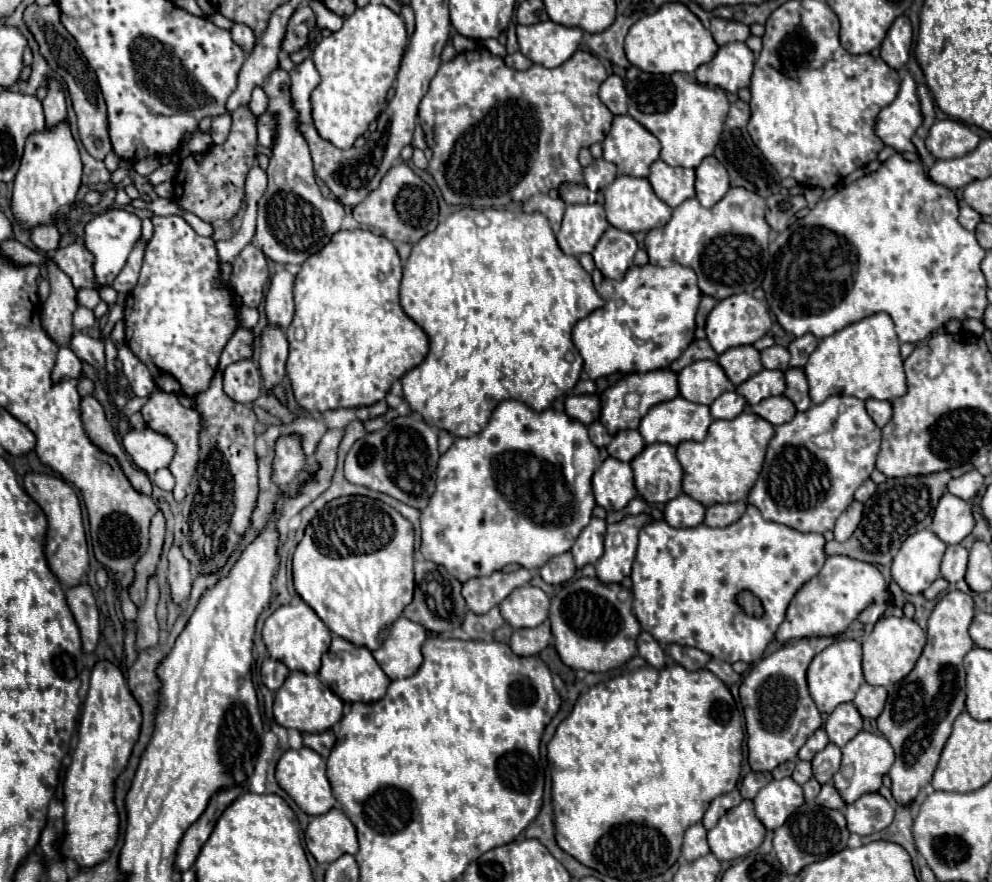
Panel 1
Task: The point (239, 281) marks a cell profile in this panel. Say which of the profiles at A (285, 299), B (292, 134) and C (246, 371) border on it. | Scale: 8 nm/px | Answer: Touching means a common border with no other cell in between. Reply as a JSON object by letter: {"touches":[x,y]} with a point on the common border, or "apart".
{"A":{"touches":[265,289]},"B":{"touches":[261,250]},"C":"apart"}

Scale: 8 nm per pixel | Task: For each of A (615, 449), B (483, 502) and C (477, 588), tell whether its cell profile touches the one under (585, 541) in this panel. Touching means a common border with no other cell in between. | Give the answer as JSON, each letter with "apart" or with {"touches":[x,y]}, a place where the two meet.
{"A":"apart","B":{"touches":[580,533]},"C":"apart"}

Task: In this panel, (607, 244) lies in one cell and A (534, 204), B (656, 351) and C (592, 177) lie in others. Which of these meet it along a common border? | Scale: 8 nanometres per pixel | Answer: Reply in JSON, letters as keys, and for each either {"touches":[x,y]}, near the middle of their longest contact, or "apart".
{"A":"apart","B":{"touches":[622,278]},"C":"apart"}

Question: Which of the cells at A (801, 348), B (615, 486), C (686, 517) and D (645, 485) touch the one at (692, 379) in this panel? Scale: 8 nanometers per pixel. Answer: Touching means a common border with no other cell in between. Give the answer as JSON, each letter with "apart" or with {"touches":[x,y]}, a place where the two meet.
{"A":"apart","B":"apart","C":"apart","D":"apart"}

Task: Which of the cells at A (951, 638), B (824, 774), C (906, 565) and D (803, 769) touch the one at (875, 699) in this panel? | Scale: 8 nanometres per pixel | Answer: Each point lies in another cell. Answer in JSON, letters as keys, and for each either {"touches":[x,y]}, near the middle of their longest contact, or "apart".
{"A":{"touches":[884,704]},"B":"apart","C":"apart","D":"apart"}

